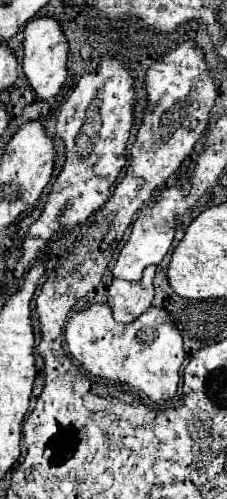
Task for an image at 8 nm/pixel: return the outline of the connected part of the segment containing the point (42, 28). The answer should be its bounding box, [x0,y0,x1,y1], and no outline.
[23,16,69,98]

